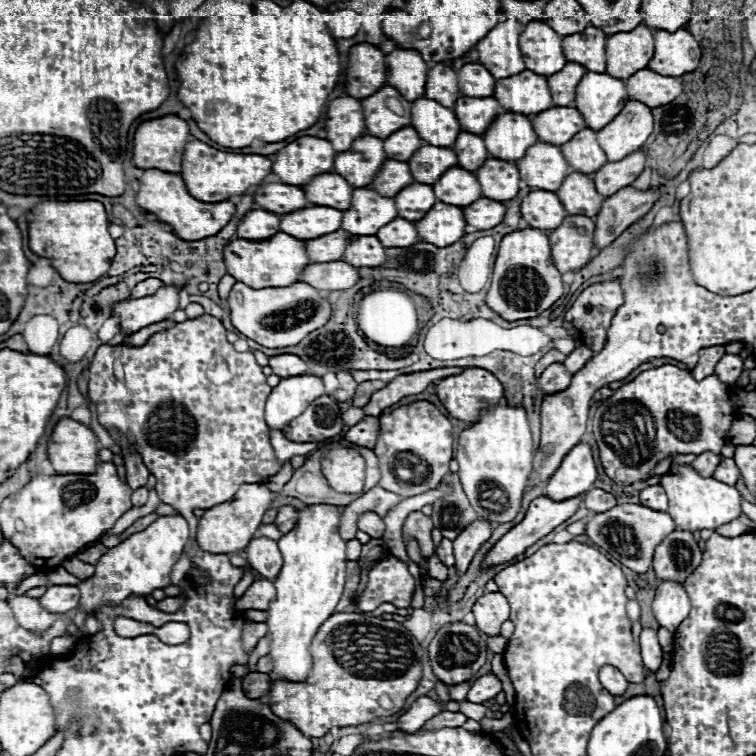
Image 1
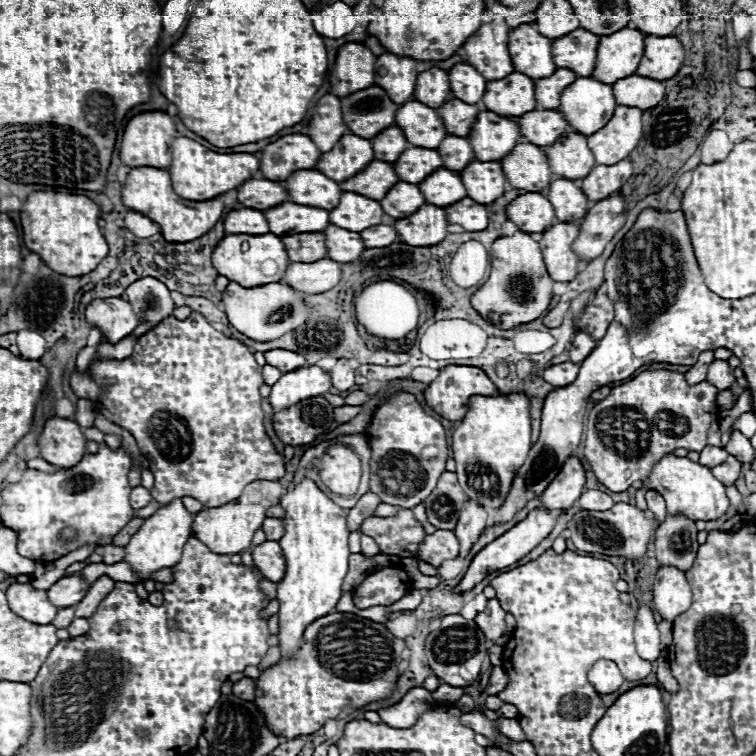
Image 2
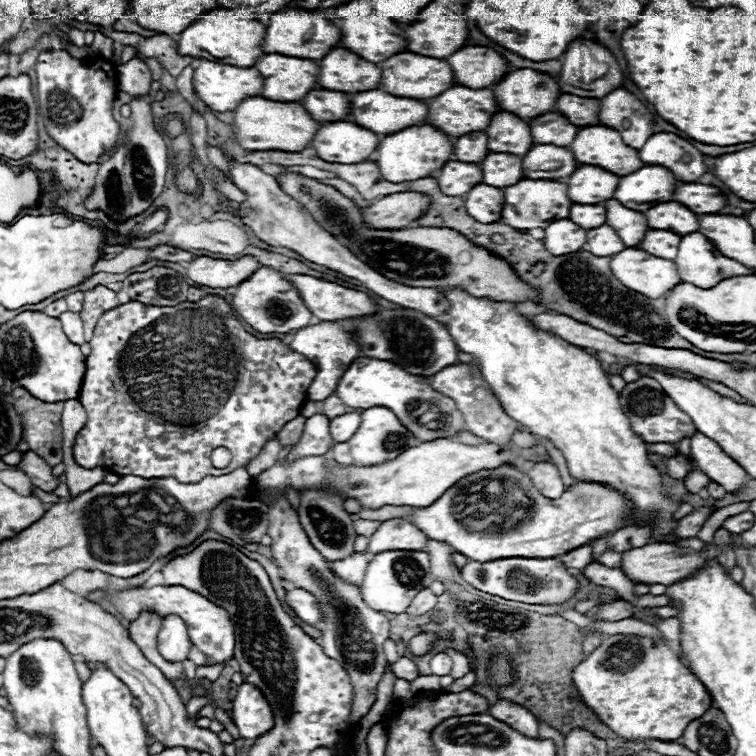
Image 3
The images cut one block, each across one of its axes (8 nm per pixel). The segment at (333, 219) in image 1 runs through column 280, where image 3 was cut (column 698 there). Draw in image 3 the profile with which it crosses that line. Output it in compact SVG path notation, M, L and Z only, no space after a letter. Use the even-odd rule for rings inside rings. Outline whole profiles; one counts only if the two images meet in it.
M680 202L656 204L654 208L646 210L644 216L648 218L650 228L666 228L678 236L698 232L698 228L700 228L698 216Z

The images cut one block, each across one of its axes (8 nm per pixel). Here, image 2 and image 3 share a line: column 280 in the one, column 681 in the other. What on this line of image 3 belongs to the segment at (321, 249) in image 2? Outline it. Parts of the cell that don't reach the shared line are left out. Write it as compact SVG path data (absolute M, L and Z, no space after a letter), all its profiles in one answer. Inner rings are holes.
M648 230L644 242L638 246L646 252L650 252L652 256L658 258L666 258L666 260L674 260L678 254L678 244L680 244L682 236L674 234L674 232L666 232L666 230Z

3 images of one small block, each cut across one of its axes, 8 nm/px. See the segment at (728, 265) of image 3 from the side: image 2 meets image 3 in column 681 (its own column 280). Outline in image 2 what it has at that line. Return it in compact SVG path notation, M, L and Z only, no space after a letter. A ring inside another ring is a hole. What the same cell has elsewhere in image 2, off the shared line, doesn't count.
M228 234L216 244L212 252L212 266L216 268L216 272L226 276L228 280L244 284L244 288L252 288L252 284L270 284L272 280L280 282L280 276L284 276L284 268L288 264L290 260L286 256L284 244L276 234L264 234L264 236Z

